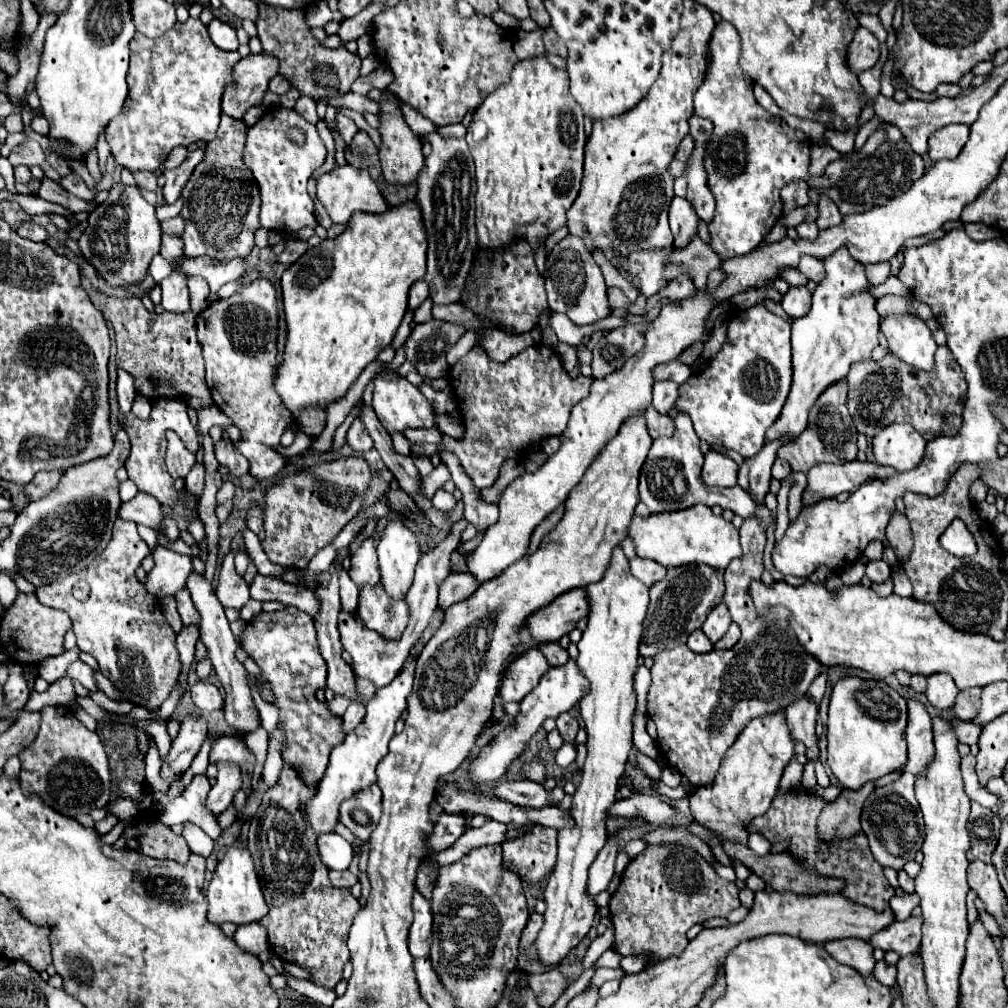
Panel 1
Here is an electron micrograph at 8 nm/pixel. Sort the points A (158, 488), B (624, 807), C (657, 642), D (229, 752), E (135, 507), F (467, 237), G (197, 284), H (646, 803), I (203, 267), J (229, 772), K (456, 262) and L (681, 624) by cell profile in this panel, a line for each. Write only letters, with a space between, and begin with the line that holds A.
A
B H
C L
D
E
F K
G
I
J

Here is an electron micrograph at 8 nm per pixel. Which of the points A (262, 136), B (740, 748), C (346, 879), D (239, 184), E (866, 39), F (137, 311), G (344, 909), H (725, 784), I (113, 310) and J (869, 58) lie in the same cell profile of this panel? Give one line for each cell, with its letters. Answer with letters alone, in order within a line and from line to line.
A
B H
C
D
E J
F I
G

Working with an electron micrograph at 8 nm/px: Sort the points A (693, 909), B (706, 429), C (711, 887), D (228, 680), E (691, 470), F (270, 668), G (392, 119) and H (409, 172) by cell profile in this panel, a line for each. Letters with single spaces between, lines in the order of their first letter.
A C
B
D
E
F
G H

